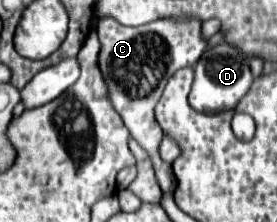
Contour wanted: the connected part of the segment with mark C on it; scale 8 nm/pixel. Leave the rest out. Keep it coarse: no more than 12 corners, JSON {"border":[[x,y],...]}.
{"border":[[99,18],[99,70],[111,106],[151,152],[161,190],[153,108],[167,78],[207,48],[201,20],[125,28]]}

